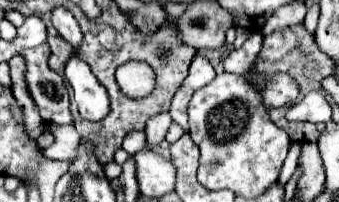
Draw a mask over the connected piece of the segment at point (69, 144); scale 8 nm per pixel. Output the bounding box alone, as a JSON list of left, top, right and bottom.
[43,125,79,160]

